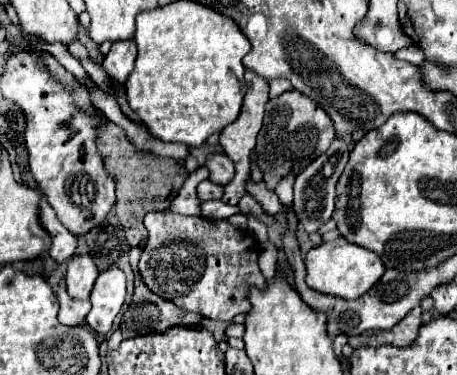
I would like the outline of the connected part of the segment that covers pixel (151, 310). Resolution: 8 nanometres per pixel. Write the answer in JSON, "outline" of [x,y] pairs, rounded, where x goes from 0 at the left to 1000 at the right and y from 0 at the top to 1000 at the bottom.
{"outline":[[[289,659],[284,664],[284,701],[289,701],[289,717],[293,717],[293,787],[289,787],[289,803],[280,813],[280,824],[267,835],[267,856],[263,856],[263,877],[271,888],[271,904],[280,899],[298,899],[298,893],[324,893],[324,888],[354,888],[381,867],[433,867],[438,861],[438,840],[429,835],[411,835],[394,819],[385,819],[381,808],[368,808],[368,797],[354,797],[350,787],[337,787],[319,755],[311,749],[311,733],[302,723],[302,691],[306,691],[306,675],[311,664],[306,659]]]}

